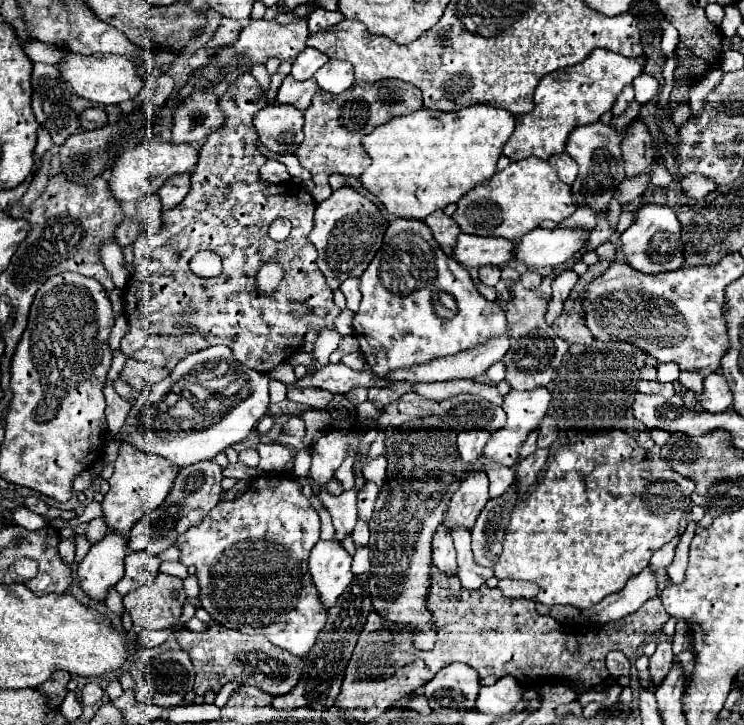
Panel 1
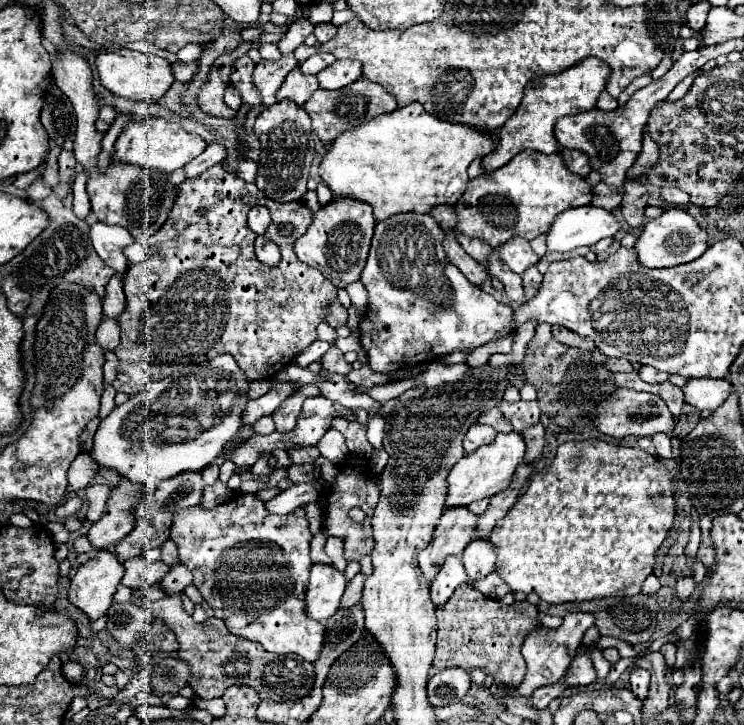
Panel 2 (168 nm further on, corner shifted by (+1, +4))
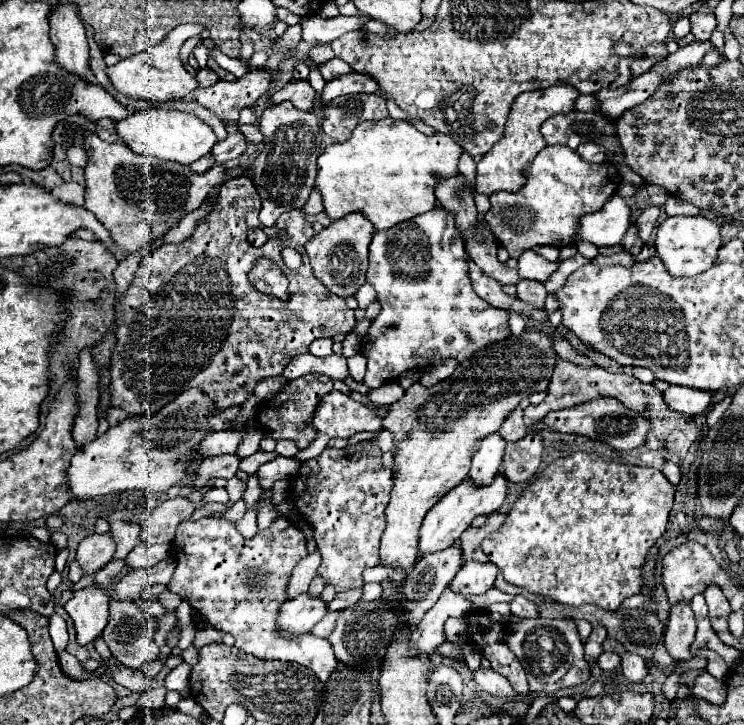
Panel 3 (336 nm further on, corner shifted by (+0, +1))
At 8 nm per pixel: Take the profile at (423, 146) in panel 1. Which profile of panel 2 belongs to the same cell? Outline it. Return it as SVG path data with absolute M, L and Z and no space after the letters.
M412 102L408 106L396 108L394 112L376 116L372 122L358 126L356 130L340 134L336 142L332 142L328 154L320 164L320 176L334 192L334 198L348 196L368 202L374 208L376 220L386 220L400 212L428 214L438 204L454 206L460 200L470 180L466 174L468 166L476 158L484 158L488 152L492 152L496 148L496 142L498 142L496 134L488 128L484 130L476 126L440 120L428 114L420 106L420 102Z

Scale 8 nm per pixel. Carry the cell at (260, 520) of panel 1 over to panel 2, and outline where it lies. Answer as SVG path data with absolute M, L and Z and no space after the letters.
M238 494L212 510L202 506L184 510L184 514L180 514L180 518L172 524L170 540L178 546L180 562L194 574L194 586L216 612L216 618L226 622L232 634L260 642L272 654L296 654L308 662L318 658L324 642L324 626L306 614L304 592L312 566L312 532L308 528L304 506L292 510L290 514L272 514L266 510L266 502L262 502L256 494Z

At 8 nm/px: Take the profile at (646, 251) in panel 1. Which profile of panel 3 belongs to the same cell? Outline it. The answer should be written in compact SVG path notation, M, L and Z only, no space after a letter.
M703 215L667 217L657 229L655 247L657 247L657 255L661 257L661 261L665 263L671 275L697 275L713 265L717 251L721 247L721 235L717 223Z

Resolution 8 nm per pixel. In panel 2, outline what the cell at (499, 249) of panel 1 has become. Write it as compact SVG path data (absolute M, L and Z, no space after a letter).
M510 238L508 242L504 242L502 246L498 246L494 250L498 254L498 258L516 274L522 274L526 268L534 266L540 258L530 250L528 240L524 238Z

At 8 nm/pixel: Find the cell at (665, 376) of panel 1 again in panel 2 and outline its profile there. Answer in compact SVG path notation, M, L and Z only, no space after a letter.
M642 366L640 368L640 378L644 380L644 382L648 382L648 384L658 384L658 382L664 382L664 380L668 380L668 372L660 372L660 370L656 370L656 368L652 368L652 366Z

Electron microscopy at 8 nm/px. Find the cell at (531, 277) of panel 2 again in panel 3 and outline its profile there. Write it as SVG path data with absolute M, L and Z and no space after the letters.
M521 279L517 283L517 295L527 301L527 303L533 303L537 307L543 307L545 305L545 297L547 297L547 291L543 287L543 283L539 281L527 281L527 279Z

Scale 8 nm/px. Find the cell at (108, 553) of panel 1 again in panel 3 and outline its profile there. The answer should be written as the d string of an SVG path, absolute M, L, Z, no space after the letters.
M95 585L75 591L75 597L65 603L65 611L73 619L77 643L87 645L101 635L109 619L109 597Z

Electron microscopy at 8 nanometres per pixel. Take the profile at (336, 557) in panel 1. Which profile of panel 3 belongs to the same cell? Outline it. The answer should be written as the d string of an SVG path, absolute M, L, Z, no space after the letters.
M307 593L293 601L285 601L279 609L277 631L281 637L291 639L303 633L309 633L317 621L327 613L327 605L317 597L311 599Z

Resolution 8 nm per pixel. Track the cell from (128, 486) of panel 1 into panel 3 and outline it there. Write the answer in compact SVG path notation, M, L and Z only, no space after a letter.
M89 535L85 537L75 553L75 561L81 565L83 575L97 573L107 561L111 561L115 553L115 541L113 537L107 535Z

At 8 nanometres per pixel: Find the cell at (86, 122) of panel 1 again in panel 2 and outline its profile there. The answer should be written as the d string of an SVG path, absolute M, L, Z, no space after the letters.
M100 106L100 114L98 114L98 120L96 120L96 128L100 132L106 132L106 128L114 122L116 118L116 112L112 106Z

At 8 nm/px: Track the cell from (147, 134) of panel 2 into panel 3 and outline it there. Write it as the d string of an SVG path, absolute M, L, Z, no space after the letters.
M157 107L137 111L137 113L125 117L123 121L117 121L115 129L125 139L127 147L131 151L141 153L141 155L155 155L159 159L177 161L183 165L191 165L199 157L207 155L213 149L213 145L217 143L213 129L207 123L203 123L199 117L179 113L179 111L165 111L165 109L157 109Z

